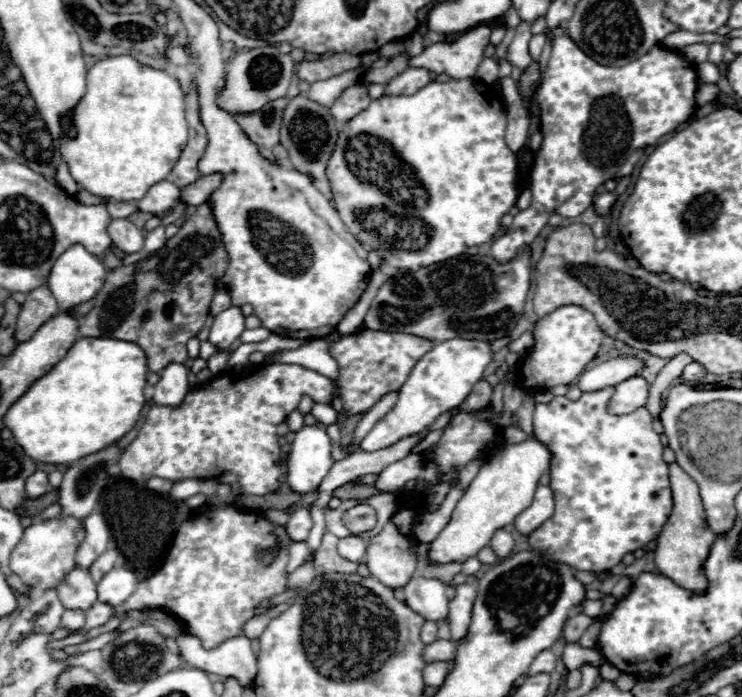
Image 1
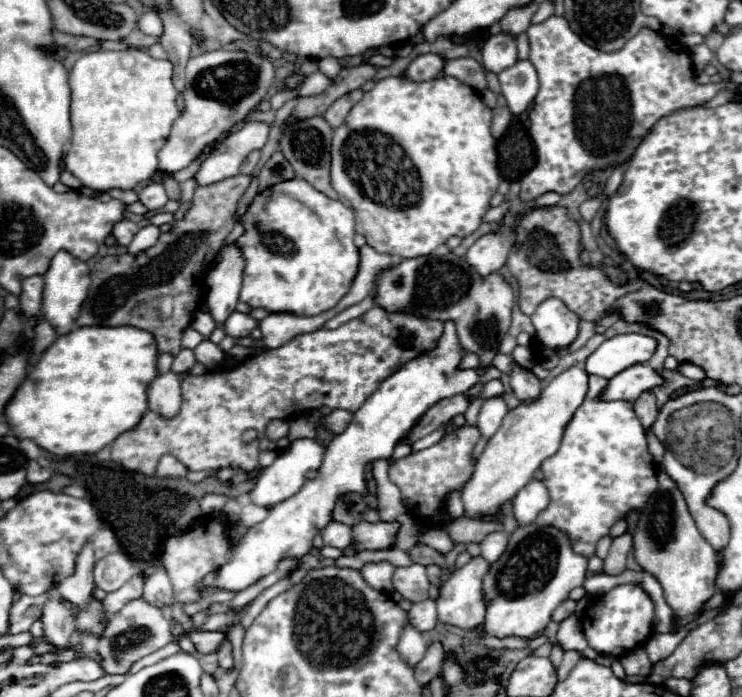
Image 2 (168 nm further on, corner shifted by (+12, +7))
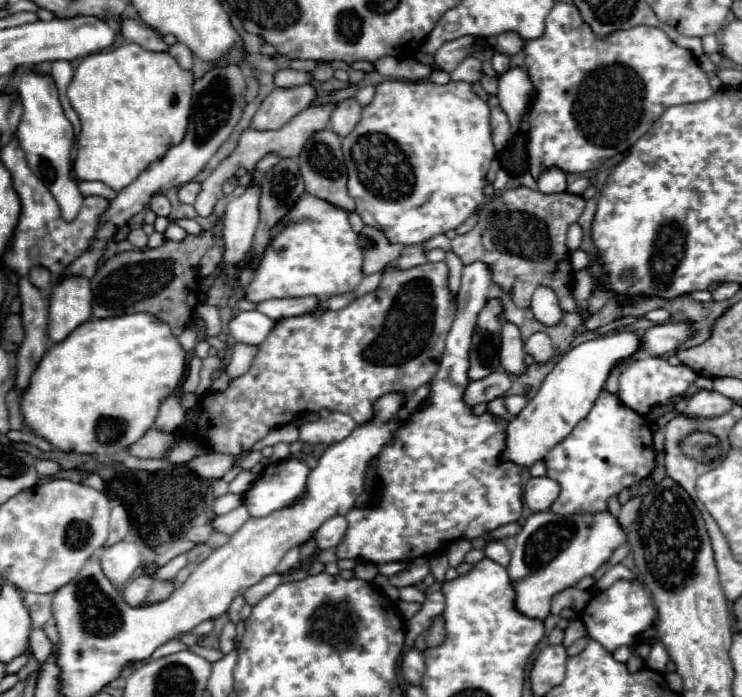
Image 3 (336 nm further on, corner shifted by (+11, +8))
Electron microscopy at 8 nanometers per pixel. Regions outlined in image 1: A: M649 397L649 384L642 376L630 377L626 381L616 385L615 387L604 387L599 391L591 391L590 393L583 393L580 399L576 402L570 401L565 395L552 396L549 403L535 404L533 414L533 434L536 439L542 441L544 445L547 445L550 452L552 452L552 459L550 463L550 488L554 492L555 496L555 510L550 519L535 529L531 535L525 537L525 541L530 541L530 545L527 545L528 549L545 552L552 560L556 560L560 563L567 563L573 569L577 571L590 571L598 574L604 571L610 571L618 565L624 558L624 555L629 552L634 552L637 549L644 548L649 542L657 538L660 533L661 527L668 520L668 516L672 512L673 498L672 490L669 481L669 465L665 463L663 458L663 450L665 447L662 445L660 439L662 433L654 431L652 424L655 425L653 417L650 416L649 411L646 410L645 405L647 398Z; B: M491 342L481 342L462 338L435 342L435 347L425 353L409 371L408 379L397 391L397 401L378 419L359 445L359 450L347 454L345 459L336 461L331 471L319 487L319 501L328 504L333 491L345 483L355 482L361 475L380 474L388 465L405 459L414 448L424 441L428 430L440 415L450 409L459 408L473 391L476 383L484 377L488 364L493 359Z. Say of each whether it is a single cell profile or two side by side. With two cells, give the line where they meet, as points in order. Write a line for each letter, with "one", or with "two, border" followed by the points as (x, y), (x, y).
A: two, border (615, 387), (606, 405), (609, 412), (623, 414), (644, 407)
B: two, border (426, 430), (411, 434), (377, 450), (359, 450)

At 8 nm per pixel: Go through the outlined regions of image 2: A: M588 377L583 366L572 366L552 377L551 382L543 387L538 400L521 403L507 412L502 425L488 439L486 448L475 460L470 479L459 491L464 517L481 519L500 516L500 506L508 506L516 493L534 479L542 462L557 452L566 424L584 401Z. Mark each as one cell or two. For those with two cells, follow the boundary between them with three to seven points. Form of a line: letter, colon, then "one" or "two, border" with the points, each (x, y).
A: one

